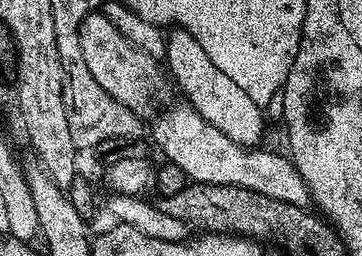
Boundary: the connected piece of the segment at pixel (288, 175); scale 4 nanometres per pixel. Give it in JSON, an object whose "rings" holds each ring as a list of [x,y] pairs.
{"rings":[[[188,104],[166,110],[154,122],[154,142],[162,149],[162,158],[179,166],[191,183],[203,182],[213,186],[243,186],[272,200],[309,207],[312,199],[300,172],[289,157],[281,158],[263,148],[243,148],[236,145],[220,128],[212,128],[200,112]]]}

